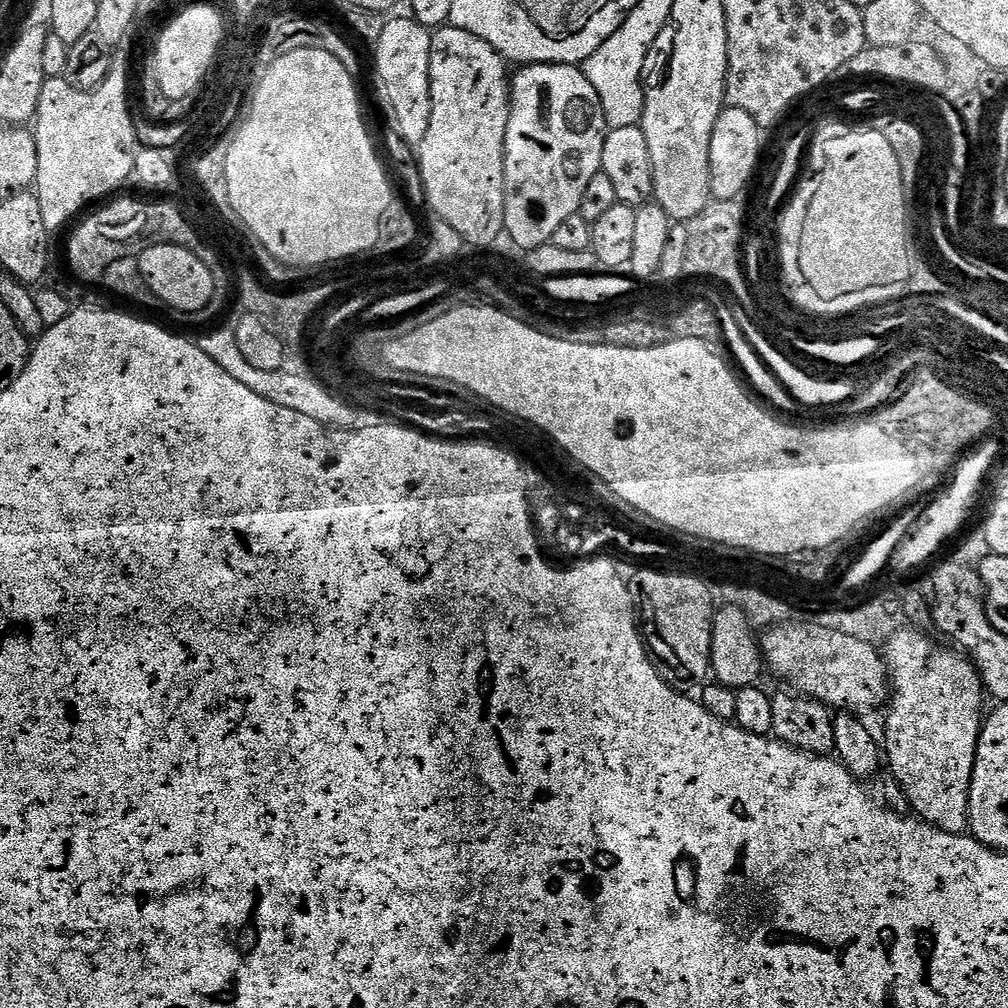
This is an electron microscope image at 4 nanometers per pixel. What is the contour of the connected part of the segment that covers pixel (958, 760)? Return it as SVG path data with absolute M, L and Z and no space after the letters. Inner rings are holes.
M893 631L884 644L888 645L882 648L890 692L892 688L892 701L884 720L884 740L882 736L886 768L892 771L891 779L898 785L907 807L912 807L919 819L943 832L960 834L965 831L968 819L968 782L976 761L976 740L982 727L981 673L976 671L970 659L960 654L955 656L950 649L939 648L934 641L927 640L923 631L905 631Z

